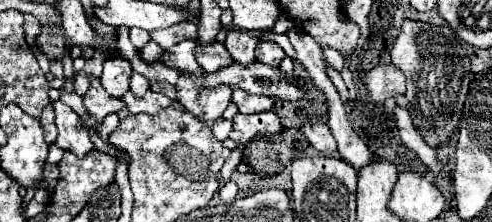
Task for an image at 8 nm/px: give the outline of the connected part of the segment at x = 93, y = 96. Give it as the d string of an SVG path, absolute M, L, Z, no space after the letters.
M89 75L89 81L91 81L91 87L89 87L89 91L83 95L83 103L85 103L85 109L87 109L87 113L89 113L89 119L93 119L93 121L97 121L97 123L103 123L107 115L117 113L117 111L121 111L121 109L127 107L123 99L111 97L111 95L103 89L99 77Z

